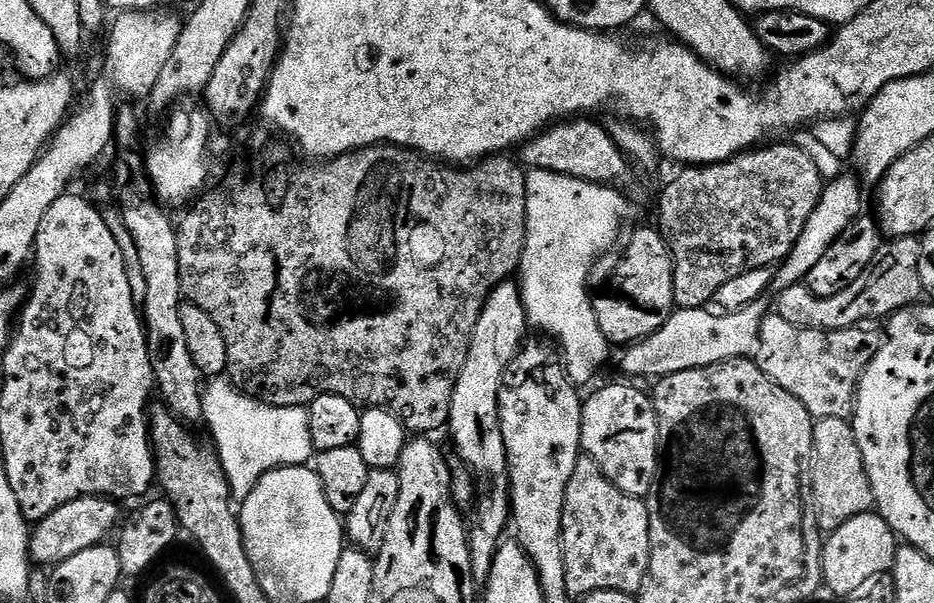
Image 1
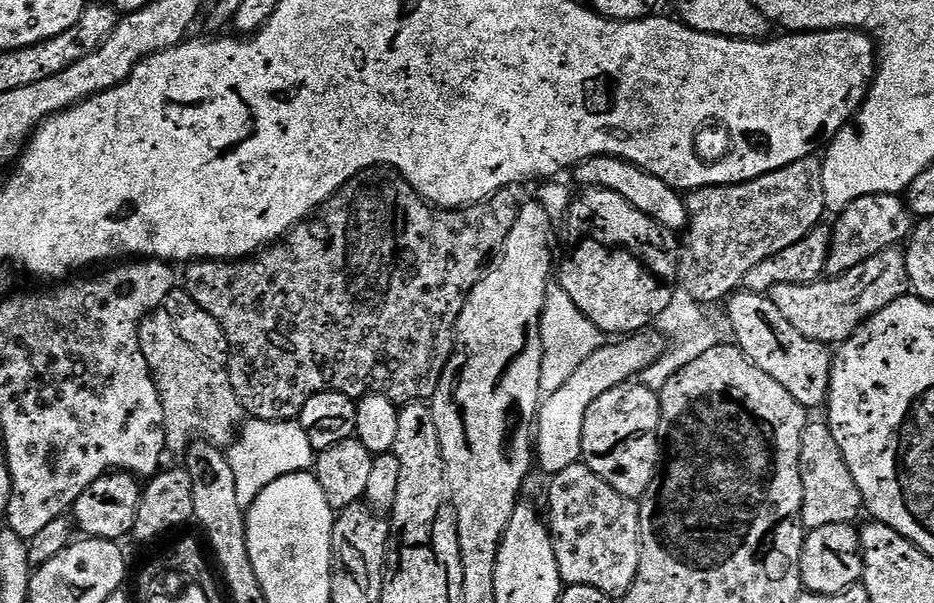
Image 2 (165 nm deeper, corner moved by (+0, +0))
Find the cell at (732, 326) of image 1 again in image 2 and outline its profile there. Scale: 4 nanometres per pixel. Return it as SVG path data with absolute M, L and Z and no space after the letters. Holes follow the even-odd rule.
M645 330L615 342L601 343L600 348L590 354L590 358L586 358L586 362L582 362L578 370L574 370L562 390L554 390L541 403L538 423L534 428L534 456L538 461L538 468L553 477L566 470L566 466L581 463L584 455L582 422L586 410L590 410L590 402L602 398L606 390L614 390L619 384L627 384L639 377L647 368L654 366L654 362L662 359L665 351L666 341L656 330Z

